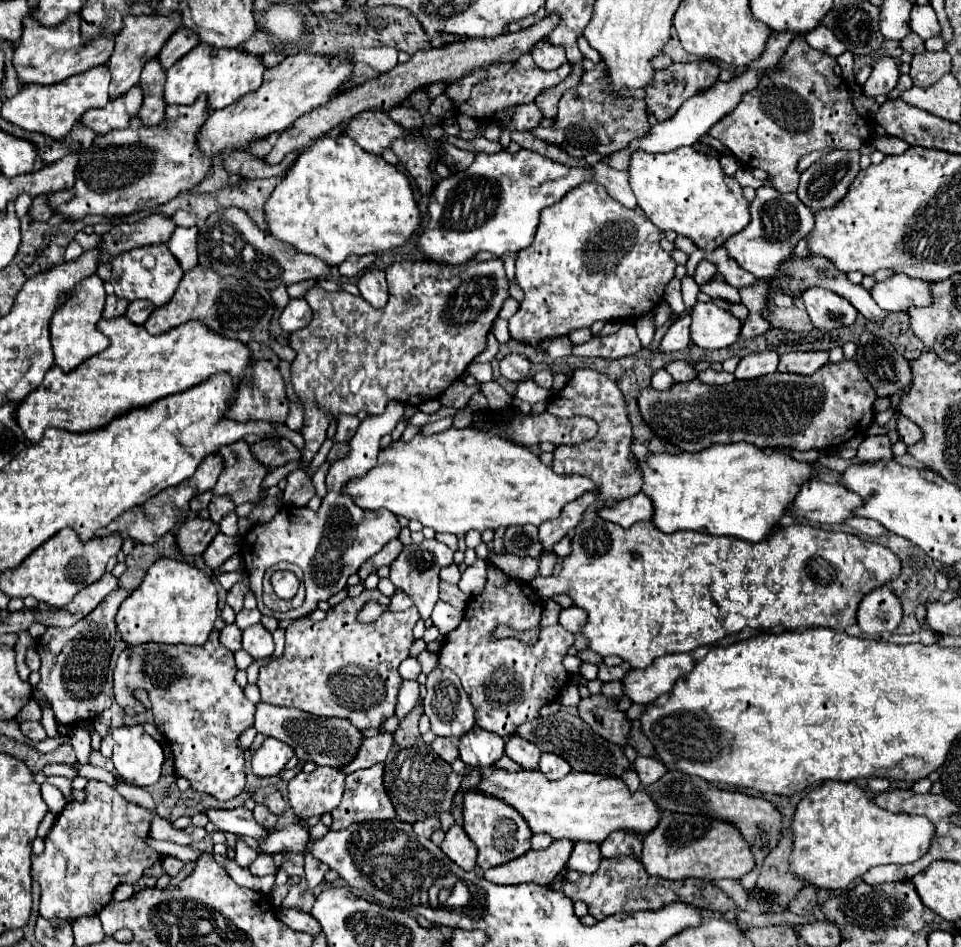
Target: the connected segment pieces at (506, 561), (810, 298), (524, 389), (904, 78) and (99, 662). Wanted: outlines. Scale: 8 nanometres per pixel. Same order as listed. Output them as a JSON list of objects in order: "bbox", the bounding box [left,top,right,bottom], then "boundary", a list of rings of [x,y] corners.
[{"bbox":[492,554,538,582],"boundary":[[[500,554],[500,556],[492,556],[492,562],[510,578],[516,578],[522,582],[530,582],[538,570],[536,558],[516,558],[510,554]]]},{"bbox":[802,286,858,330],"boundary":[[[816,286],[808,288],[802,294],[802,302],[808,310],[810,320],[820,330],[850,326],[858,316],[856,308],[848,300],[826,288],[816,288]]]},{"bbox":[514,380,552,404],"boundary":[[[522,380],[522,382],[518,384],[514,396],[520,398],[520,400],[524,400],[524,402],[536,404],[536,402],[540,402],[540,400],[546,400],[550,394],[552,394],[550,390],[544,390],[544,388],[540,388],[540,386],[536,386],[532,380]]]},{"bbox":[888,74,913,100],"boundary":[[[902,74],[900,76],[900,79],[898,81],[898,85],[896,86],[896,88],[888,94],[889,100],[898,98],[903,91],[912,88],[912,86],[913,86],[913,81],[910,78],[910,75]]]},{"bbox":[36,588,126,726],"boundary":[[[118,588],[108,594],[104,602],[96,610],[92,610],[86,618],[78,620],[68,630],[56,630],[48,628],[38,640],[36,650],[40,654],[42,666],[40,666],[40,684],[36,690],[40,690],[56,716],[56,722],[72,726],[78,720],[96,718],[112,704],[112,672],[118,660],[118,654],[126,648],[122,638],[116,630],[116,610],[126,598],[126,590]]]}]

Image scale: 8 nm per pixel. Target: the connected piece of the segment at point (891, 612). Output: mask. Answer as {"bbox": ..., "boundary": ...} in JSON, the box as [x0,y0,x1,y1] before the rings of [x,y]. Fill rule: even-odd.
{"bbox":[858,586,902,636],"boundary":[[[880,586],[862,598],[858,608],[858,626],[864,636],[874,636],[880,632],[894,632],[902,620],[902,604],[898,596],[888,588]]]}

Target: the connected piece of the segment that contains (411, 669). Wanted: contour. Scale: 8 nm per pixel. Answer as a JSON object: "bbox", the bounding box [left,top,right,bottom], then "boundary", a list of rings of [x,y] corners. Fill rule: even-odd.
{"bbox":[398,658,420,680],"boundary":[[[406,658],[406,660],[400,664],[398,672],[400,672],[400,678],[402,678],[402,680],[416,680],[416,676],[420,674],[420,664],[418,664],[416,658]]]}

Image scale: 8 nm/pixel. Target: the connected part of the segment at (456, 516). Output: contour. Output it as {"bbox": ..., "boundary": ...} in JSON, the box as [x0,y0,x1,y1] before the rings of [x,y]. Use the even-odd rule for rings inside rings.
{"bbox":[344,428,594,534],"boundary":[[[450,428],[432,436],[416,434],[408,444],[394,442],[378,454],[378,464],[368,470],[366,476],[354,478],[344,486],[344,494],[352,496],[354,504],[364,510],[386,508],[396,516],[406,516],[408,520],[416,518],[422,526],[450,534],[466,534],[468,530],[484,532],[488,528],[496,530],[524,524],[540,526],[546,520],[558,518],[568,502],[574,502],[574,498],[580,498],[590,490],[594,490],[594,482],[590,478],[580,474],[554,474],[554,470],[526,446],[476,428]]]}

